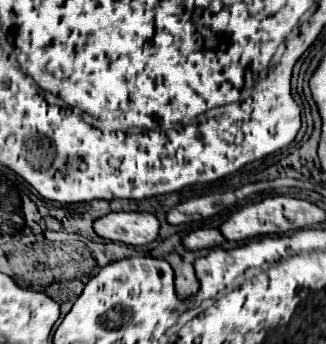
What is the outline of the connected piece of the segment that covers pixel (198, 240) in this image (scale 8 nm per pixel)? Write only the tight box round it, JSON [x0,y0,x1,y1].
[181,228,225,250]

